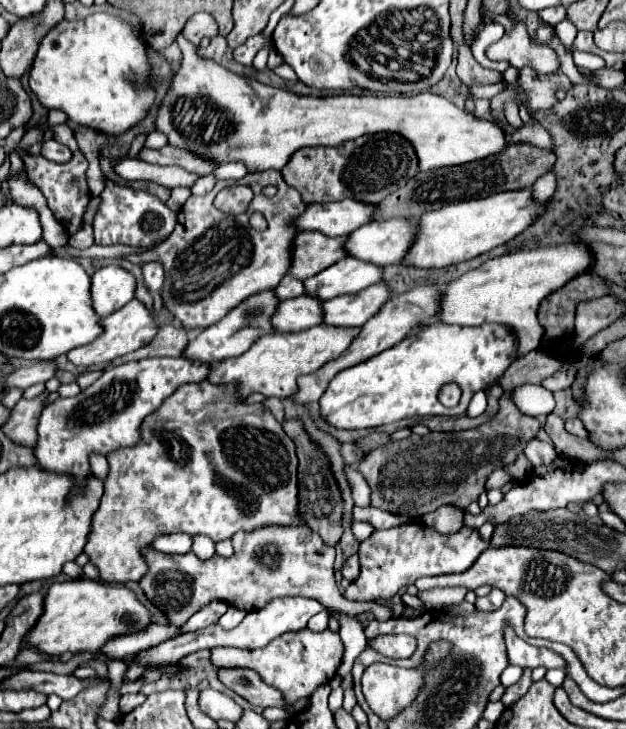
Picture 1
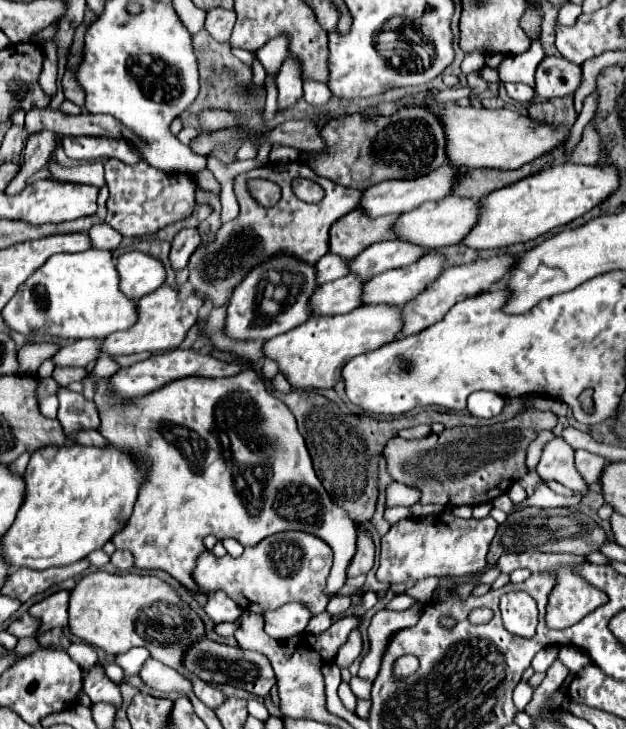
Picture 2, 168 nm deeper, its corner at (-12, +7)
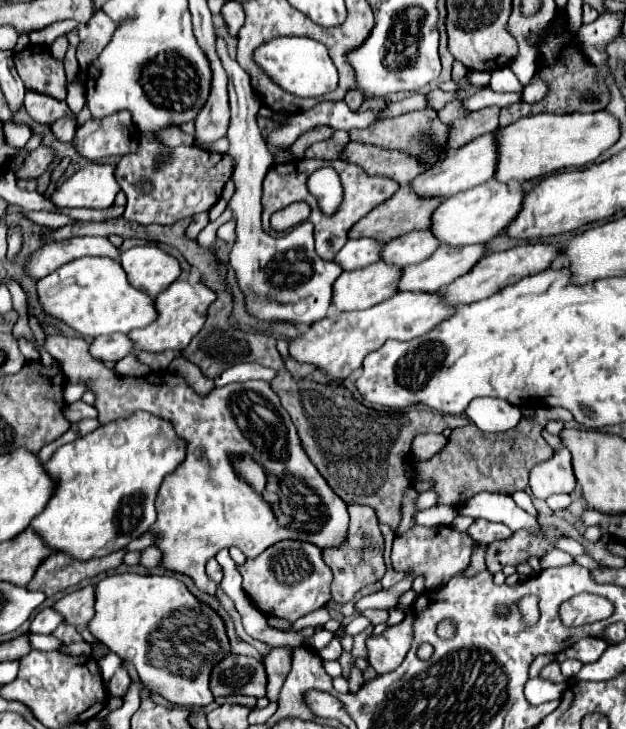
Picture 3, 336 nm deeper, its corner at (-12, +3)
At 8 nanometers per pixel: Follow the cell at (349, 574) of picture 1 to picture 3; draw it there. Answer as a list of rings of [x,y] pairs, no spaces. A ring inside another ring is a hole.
[[[350,503],[348,505],[348,515],[350,515],[350,523],[348,523],[348,531],[346,531],[346,541],[340,547],[322,549],[322,559],[334,573],[332,599],[336,603],[352,601],[354,595],[362,587],[380,581],[386,573],[386,565],[384,565],[384,559],[382,559],[384,537],[382,537],[380,527],[378,527],[376,511],[372,507],[366,507],[366,505]]]

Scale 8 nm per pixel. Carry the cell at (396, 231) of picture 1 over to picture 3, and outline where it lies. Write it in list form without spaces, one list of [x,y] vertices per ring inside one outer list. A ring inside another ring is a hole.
[[[496,177],[476,185],[468,191],[460,191],[458,195],[448,197],[432,217],[432,233],[444,245],[472,245],[472,243],[488,243],[498,233],[502,233],[520,213],[524,201],[524,191],[510,191],[506,183]]]

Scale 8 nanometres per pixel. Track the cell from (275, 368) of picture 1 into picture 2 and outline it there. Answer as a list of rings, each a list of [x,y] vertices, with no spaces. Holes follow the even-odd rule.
[[[360,305],[346,315],[310,317],[300,327],[264,343],[262,353],[278,363],[292,389],[330,389],[340,381],[342,367],[356,355],[378,349],[400,331],[400,307]]]

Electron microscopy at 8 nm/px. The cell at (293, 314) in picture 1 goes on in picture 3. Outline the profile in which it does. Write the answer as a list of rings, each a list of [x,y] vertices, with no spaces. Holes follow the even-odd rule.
[[[384,261],[372,263],[362,269],[344,271],[334,283],[332,303],[340,311],[368,309],[398,293],[402,267]]]

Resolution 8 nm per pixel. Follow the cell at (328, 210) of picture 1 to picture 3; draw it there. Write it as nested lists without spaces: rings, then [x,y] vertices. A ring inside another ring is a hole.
[[[496,131],[486,133],[478,139],[474,139],[472,143],[460,147],[460,151],[452,153],[448,159],[444,159],[442,163],[434,165],[432,169],[428,169],[424,175],[416,177],[416,181],[412,181],[410,185],[416,189],[418,195],[428,197],[428,195],[440,195],[440,197],[452,197],[464,189],[472,189],[480,183],[486,183],[488,179],[494,177],[496,173],[496,165],[498,165],[498,149],[496,149]]]

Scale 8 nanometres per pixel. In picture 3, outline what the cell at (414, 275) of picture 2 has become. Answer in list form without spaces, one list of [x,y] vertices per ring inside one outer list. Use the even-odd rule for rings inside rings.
[[[442,245],[426,261],[404,267],[400,279],[400,291],[426,291],[438,293],[448,287],[454,279],[468,273],[486,253],[486,245],[464,245],[452,247]]]

